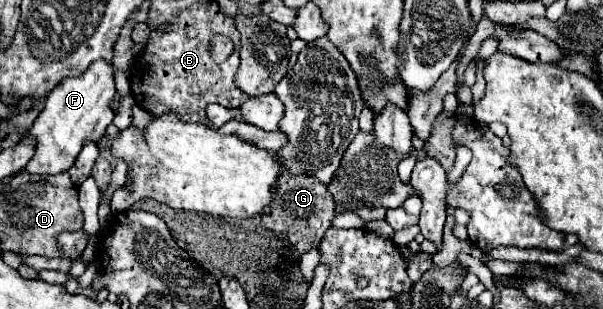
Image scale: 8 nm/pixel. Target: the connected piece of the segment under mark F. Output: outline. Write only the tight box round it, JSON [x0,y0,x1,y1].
[25,59,115,175]

